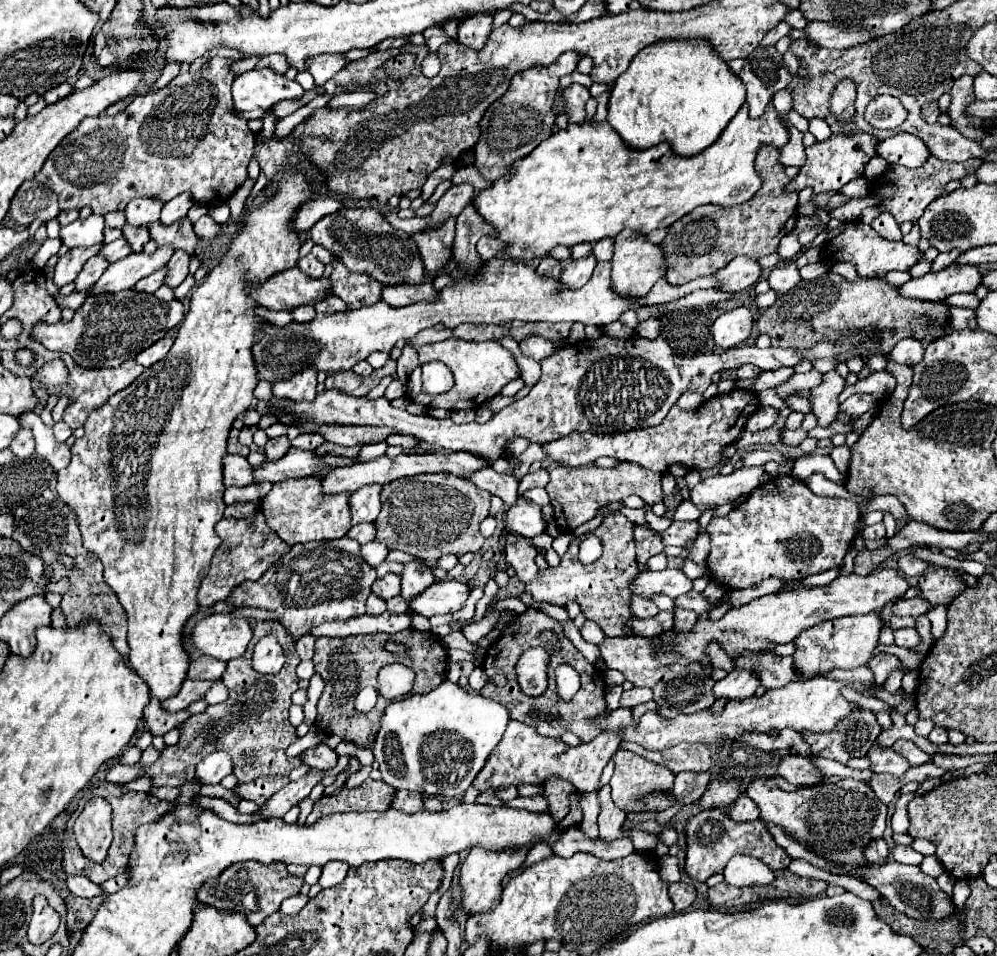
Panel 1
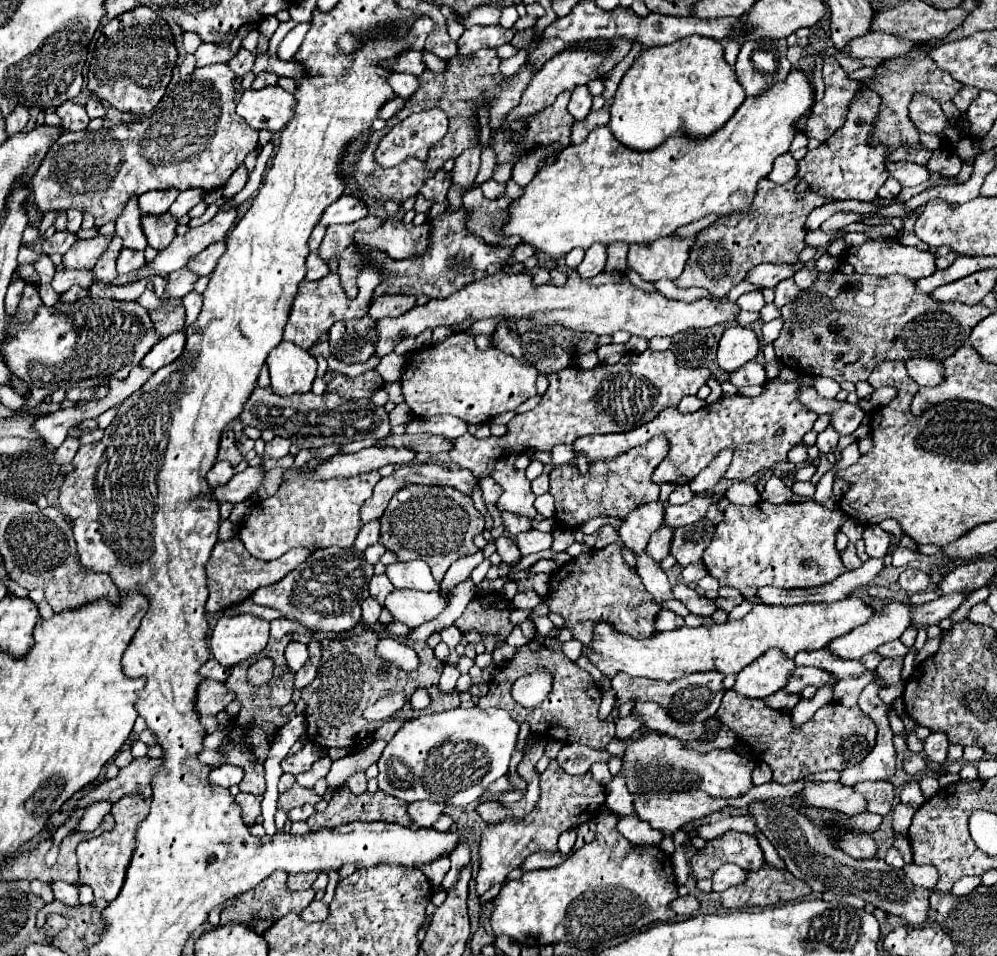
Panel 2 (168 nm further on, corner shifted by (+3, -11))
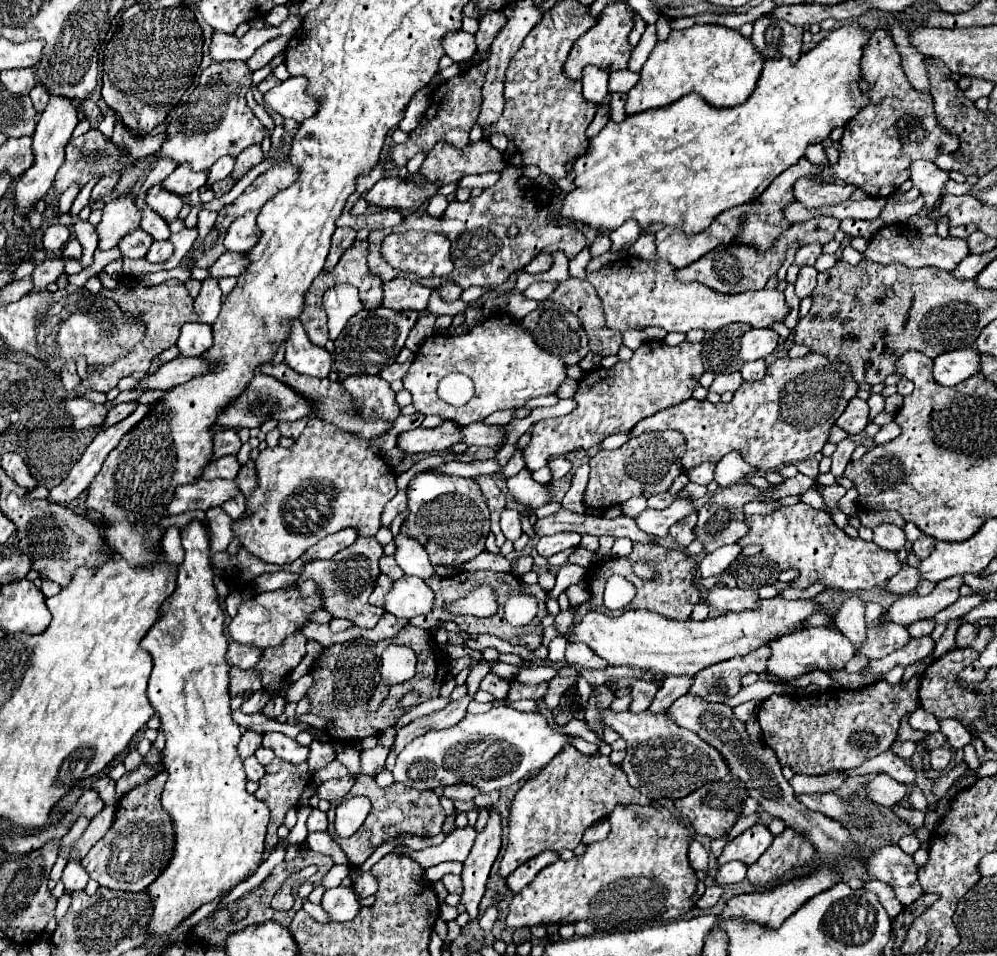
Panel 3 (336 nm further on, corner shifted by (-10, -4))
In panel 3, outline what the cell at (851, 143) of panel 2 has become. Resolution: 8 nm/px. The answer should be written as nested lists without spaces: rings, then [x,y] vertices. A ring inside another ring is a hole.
[[[875,29],[861,59],[863,91],[871,97],[873,105],[865,107],[851,123],[845,125],[841,139],[841,155],[837,165],[829,165],[837,179],[863,189],[869,197],[891,197],[907,179],[909,165],[915,159],[933,161],[937,155],[953,155],[961,147],[961,139],[939,125],[933,97],[929,91],[911,87],[901,67],[895,43],[883,29]]]

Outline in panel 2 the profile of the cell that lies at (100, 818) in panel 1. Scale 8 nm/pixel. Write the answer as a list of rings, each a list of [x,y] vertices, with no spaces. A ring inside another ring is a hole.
[[[124,796],[118,804],[112,806],[112,816],[116,816],[116,828],[112,832],[104,832],[98,838],[84,840],[84,856],[78,854],[78,866],[80,866],[80,882],[90,886],[94,890],[94,898],[104,898],[112,902],[120,888],[122,878],[126,870],[126,862],[130,862],[130,854],[134,852],[134,834],[140,822],[150,812],[150,800],[138,798],[138,796]]]

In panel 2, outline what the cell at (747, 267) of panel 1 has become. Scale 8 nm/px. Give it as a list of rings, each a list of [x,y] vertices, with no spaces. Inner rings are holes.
[[[758,264],[746,274],[744,282],[750,282],[762,290],[762,288],[774,288],[780,280],[792,278],[792,276],[794,276],[794,270],[790,264],[780,264],[780,266],[778,264]]]

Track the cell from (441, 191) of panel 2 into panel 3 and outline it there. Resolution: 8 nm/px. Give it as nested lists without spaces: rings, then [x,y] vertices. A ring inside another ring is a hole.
[[[485,139],[469,143],[463,149],[457,149],[447,141],[437,141],[417,173],[425,179],[439,179],[443,185],[447,185],[465,175],[503,171],[503,167],[503,155]]]

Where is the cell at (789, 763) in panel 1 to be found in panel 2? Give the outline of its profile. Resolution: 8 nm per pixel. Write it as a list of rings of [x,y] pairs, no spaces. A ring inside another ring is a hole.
[[[806,782],[800,798],[804,798],[808,806],[834,808],[842,810],[844,814],[856,814],[866,810],[866,800],[860,794],[856,794],[850,786],[836,782]]]

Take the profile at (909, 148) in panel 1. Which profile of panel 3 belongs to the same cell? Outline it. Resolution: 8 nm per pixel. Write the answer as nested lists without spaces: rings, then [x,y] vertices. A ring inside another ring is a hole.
[[[915,161],[911,165],[911,181],[925,197],[927,209],[933,209],[935,201],[943,195],[945,183],[949,181],[949,173],[935,167],[931,161]]]

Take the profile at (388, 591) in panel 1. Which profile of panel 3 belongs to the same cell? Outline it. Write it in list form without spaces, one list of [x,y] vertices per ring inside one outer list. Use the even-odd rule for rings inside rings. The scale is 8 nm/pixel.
[[[383,555],[383,557],[379,559],[379,569],[381,569],[381,573],[389,575],[391,579],[401,579],[401,577],[403,577],[403,571],[401,571],[399,565],[395,563],[395,557],[389,557],[389,555]]]

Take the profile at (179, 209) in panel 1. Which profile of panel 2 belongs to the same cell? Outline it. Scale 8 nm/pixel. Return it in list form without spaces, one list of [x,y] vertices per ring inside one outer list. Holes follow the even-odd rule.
[[[184,190],[184,192],[180,192],[180,196],[176,198],[176,202],[170,206],[168,214],[170,214],[174,220],[178,220],[178,218],[182,218],[184,214],[188,214],[202,198],[204,198],[204,194],[202,194],[200,190]]]

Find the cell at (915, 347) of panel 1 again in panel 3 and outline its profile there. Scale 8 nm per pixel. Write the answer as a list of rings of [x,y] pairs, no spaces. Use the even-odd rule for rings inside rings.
[[[973,347],[955,349],[935,359],[933,375],[941,385],[955,385],[981,371],[981,355]]]

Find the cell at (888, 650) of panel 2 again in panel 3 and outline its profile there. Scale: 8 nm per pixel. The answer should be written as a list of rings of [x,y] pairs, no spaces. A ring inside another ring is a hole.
[[[883,621],[883,623],[873,623],[867,627],[867,637],[857,651],[859,655],[867,659],[883,659],[885,655],[901,649],[909,641],[909,631],[903,625]]]

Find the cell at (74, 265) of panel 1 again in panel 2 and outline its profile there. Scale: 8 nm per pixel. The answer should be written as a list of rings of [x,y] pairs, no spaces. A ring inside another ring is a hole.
[[[96,236],[92,240],[80,240],[70,254],[64,254],[62,264],[66,270],[92,270],[102,252],[108,248],[112,236]]]

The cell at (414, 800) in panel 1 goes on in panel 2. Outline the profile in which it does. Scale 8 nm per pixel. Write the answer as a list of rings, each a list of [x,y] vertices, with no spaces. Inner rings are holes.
[[[412,802],[408,804],[408,816],[412,824],[416,826],[432,826],[440,814],[444,812],[444,806],[432,804],[432,802]]]

